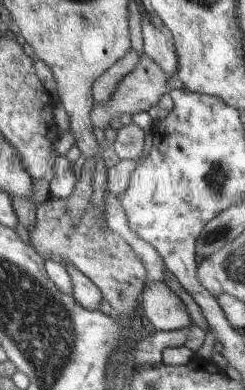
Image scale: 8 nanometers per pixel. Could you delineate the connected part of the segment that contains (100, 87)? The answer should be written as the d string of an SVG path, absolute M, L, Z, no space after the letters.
M130 49L122 59L118 59L104 75L100 75L94 83L92 83L92 97L96 103L108 103L110 97L114 95L118 83L122 77L126 77L130 71L134 71L134 67L138 65L138 53L134 49Z

